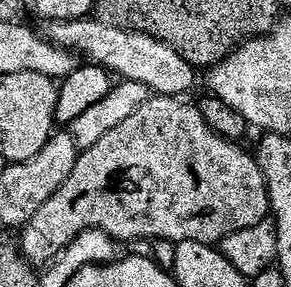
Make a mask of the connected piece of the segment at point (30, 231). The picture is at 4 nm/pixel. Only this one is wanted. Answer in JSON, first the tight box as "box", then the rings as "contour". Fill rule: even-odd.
{"box":[19,96,271,267],"contour":[[[150,96],[149,101],[143,103],[143,107],[139,107],[139,111],[135,111],[135,115],[131,115],[131,119],[123,119],[123,123],[119,123],[119,127],[114,127],[112,131],[107,131],[107,135],[103,135],[103,139],[99,139],[99,143],[95,143],[78,156],[75,163],[75,171],[71,171],[70,177],[67,178],[67,183],[63,183],[63,187],[59,187],[59,191],[55,191],[55,195],[51,195],[51,199],[47,199],[47,203],[43,203],[43,207],[39,207],[37,214],[20,230],[19,244],[21,252],[29,260],[30,265],[34,267],[48,266],[49,262],[56,259],[80,233],[88,229],[102,229],[103,232],[111,235],[114,241],[118,243],[124,243],[124,241],[147,241],[147,243],[154,243],[159,240],[169,240],[174,243],[179,241],[198,241],[199,243],[216,246],[233,232],[243,231],[247,227],[253,227],[257,223],[263,223],[267,220],[271,213],[269,188],[265,182],[263,171],[257,166],[256,156],[250,150],[248,153],[247,150],[241,149],[245,147],[242,147],[240,144],[215,135],[215,131],[211,131],[211,127],[207,127],[200,108],[196,104],[188,105],[185,101],[188,100],[181,97]]]}

